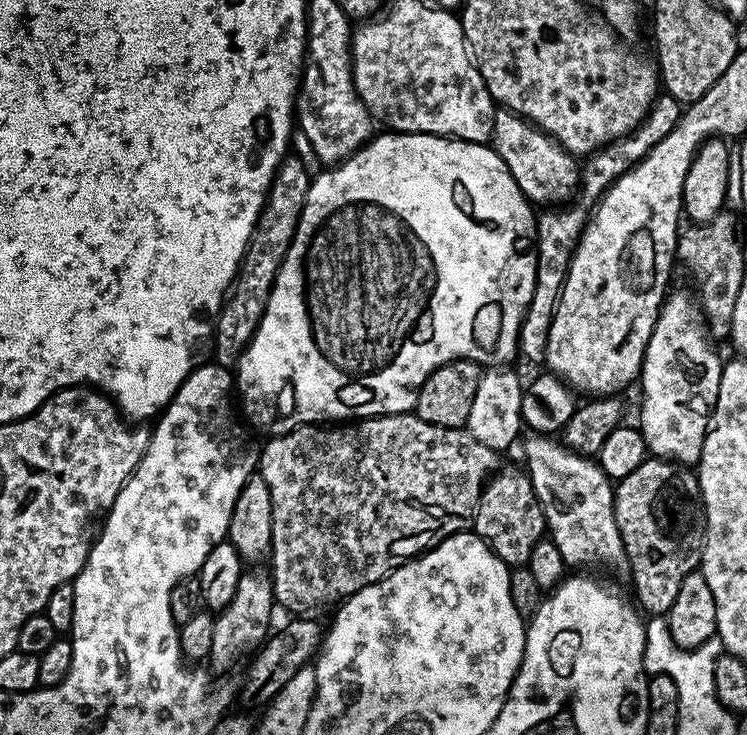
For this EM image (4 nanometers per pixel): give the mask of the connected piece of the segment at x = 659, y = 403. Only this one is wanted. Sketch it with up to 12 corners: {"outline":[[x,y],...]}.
{"outline":[[669,291],[638,377],[653,457],[699,465],[724,369]]}

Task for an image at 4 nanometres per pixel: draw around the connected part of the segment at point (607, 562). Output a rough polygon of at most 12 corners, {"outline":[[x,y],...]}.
{"outline":[[548,434],[525,443],[547,535],[572,570],[630,562],[613,481]]}

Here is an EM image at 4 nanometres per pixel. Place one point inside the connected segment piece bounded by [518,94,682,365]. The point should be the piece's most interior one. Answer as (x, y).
(558, 229)

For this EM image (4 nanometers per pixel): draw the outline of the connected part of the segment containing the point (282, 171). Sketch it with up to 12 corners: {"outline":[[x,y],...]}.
{"outline":[[285,156],[214,329],[235,365],[262,322],[313,179]]}

